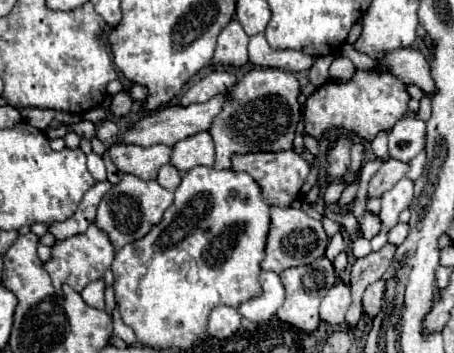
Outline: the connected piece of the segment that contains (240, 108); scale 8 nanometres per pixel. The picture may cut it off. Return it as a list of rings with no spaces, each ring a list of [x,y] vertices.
[[[254,68],[234,88],[232,96],[222,108],[222,114],[214,118],[210,134],[216,144],[216,170],[230,168],[232,154],[244,152],[280,152],[294,150],[294,134],[300,120],[298,104],[300,86],[292,72],[276,68]]]

